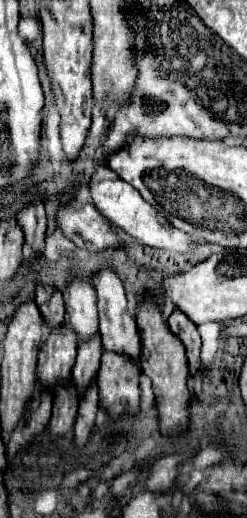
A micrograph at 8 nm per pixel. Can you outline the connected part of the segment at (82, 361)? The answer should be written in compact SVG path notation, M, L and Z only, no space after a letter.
M100 333L90 337L88 341L78 343L78 357L76 357L76 363L72 367L72 377L76 381L80 395L84 393L84 389L88 387L92 377L96 377L98 367L100 367L100 355L102 355Z

